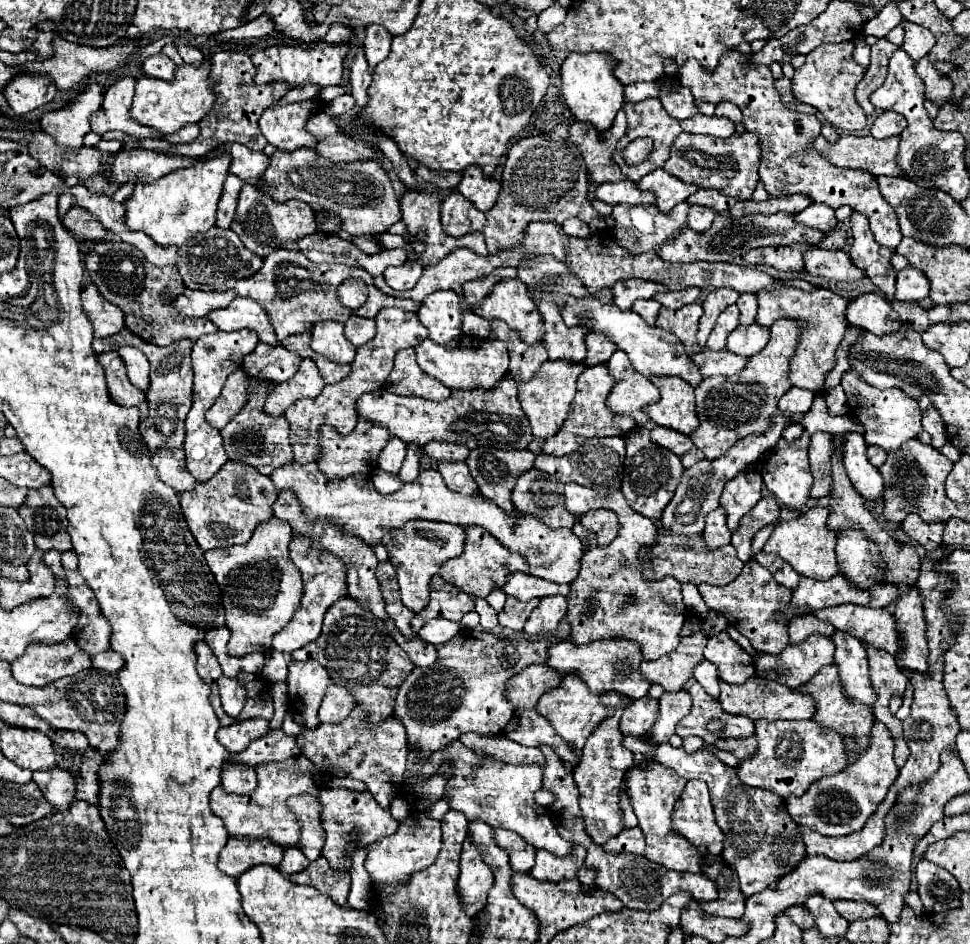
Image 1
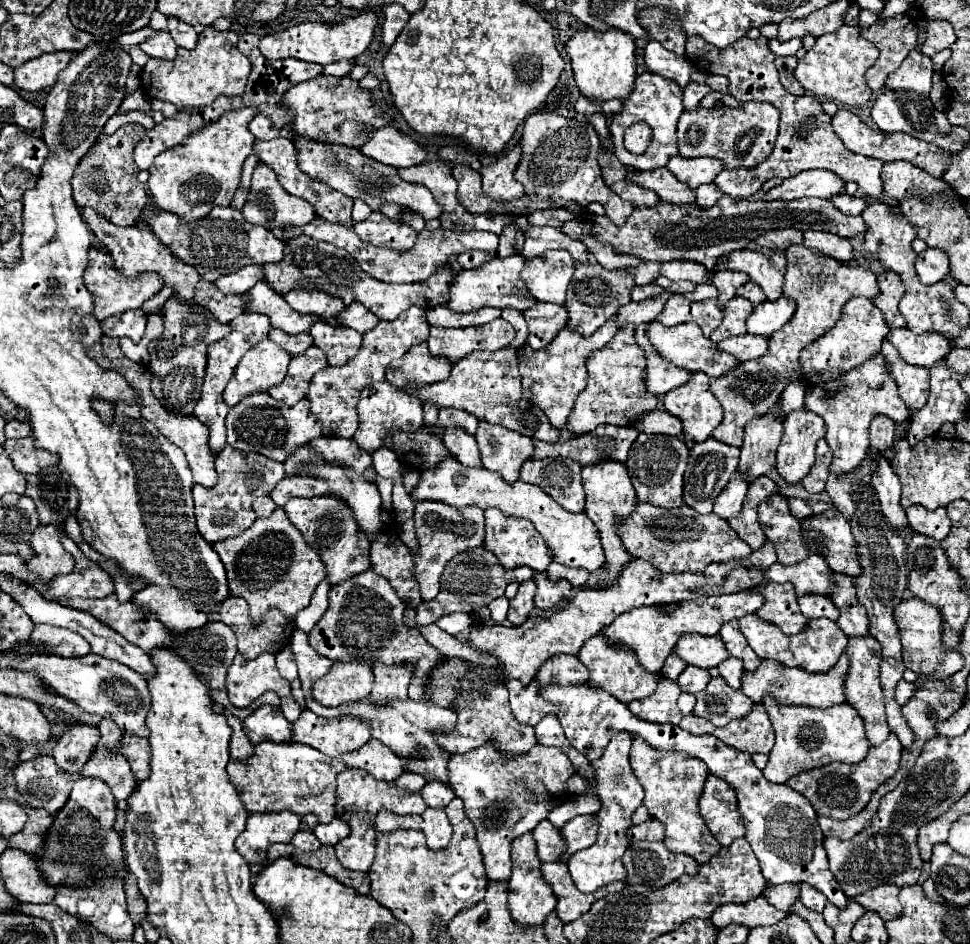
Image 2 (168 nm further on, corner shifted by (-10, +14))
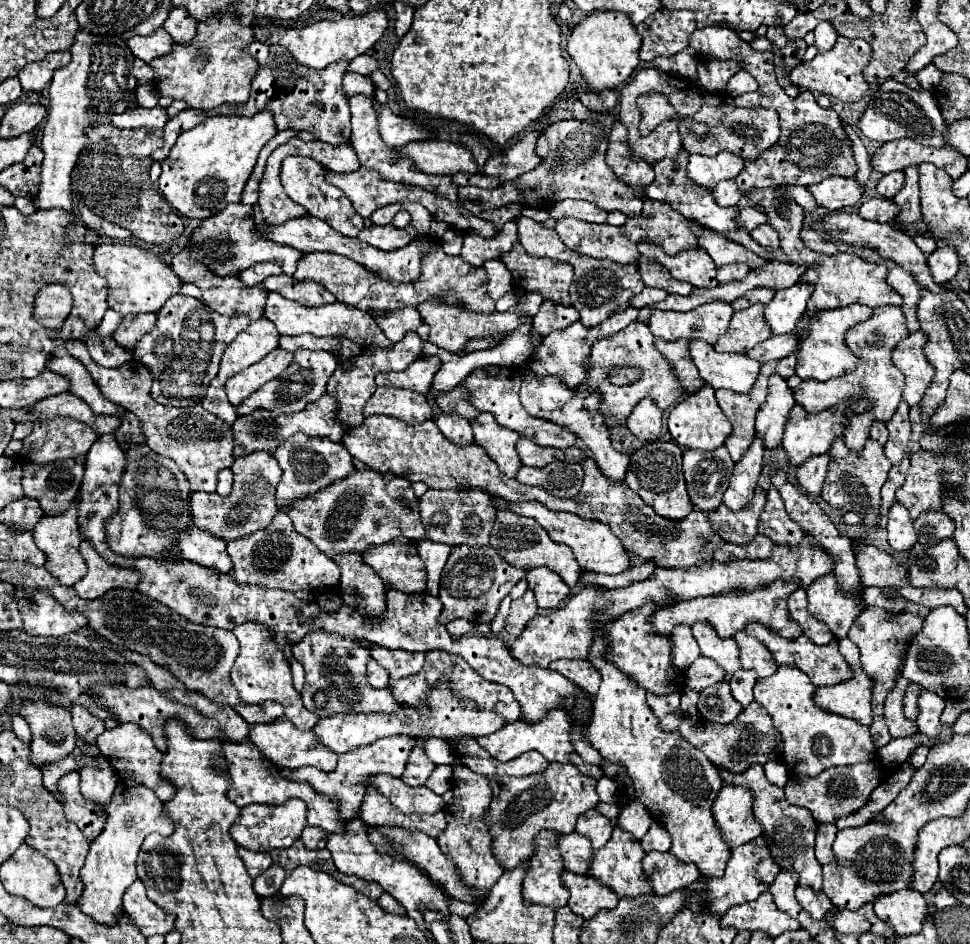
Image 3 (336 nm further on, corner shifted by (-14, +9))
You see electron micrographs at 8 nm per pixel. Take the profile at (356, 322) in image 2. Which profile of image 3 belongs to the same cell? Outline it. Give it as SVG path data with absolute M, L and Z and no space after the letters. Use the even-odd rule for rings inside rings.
M270 292L264 316L270 322L276 324L280 334L288 334L288 336L300 336L300 334L308 332L308 334L314 334L314 336L344 336L344 338L356 342L360 348L368 348L368 346L390 348L392 346L392 342L384 336L384 332L376 326L374 318L368 312L360 312L360 310L344 306L340 302L334 302L334 304L328 304L328 306L310 308L310 306L302 306L298 302L286 300L284 296L280 296L276 292Z

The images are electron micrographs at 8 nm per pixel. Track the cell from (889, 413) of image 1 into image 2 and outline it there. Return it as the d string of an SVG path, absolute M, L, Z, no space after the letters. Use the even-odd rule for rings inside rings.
M888 341L882 343L880 353L882 353L888 371L898 385L898 393L900 393L902 401L908 405L910 413L922 409L926 405L926 397L928 397L928 379L930 379L928 369L912 367L908 363L900 361L896 349Z

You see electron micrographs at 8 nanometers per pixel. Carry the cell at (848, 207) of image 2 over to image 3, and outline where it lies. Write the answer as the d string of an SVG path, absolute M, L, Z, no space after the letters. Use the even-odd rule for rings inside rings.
M874 198L874 200L868 200L860 206L858 214L864 218L864 220L874 220L874 222L890 222L892 218L896 218L898 210L896 210L896 204L892 200L884 200L884 198Z

